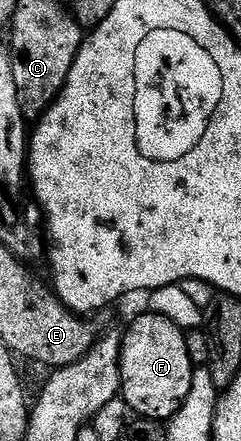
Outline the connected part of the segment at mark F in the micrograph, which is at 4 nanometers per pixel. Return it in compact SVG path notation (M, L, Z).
M153 313L140 315L128 327L128 332L123 332L120 345L120 395L125 407L133 416L142 419L171 420L186 401L190 393L191 379L194 366L190 355L187 353L186 331L170 321L165 316Z

